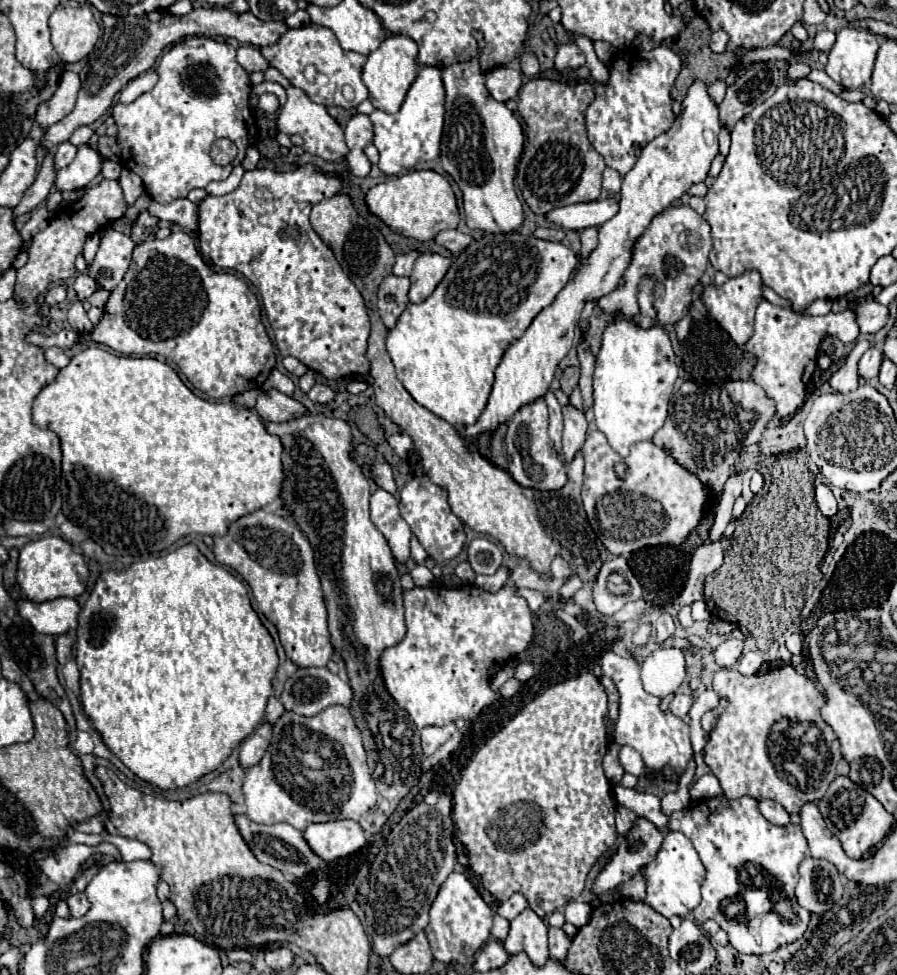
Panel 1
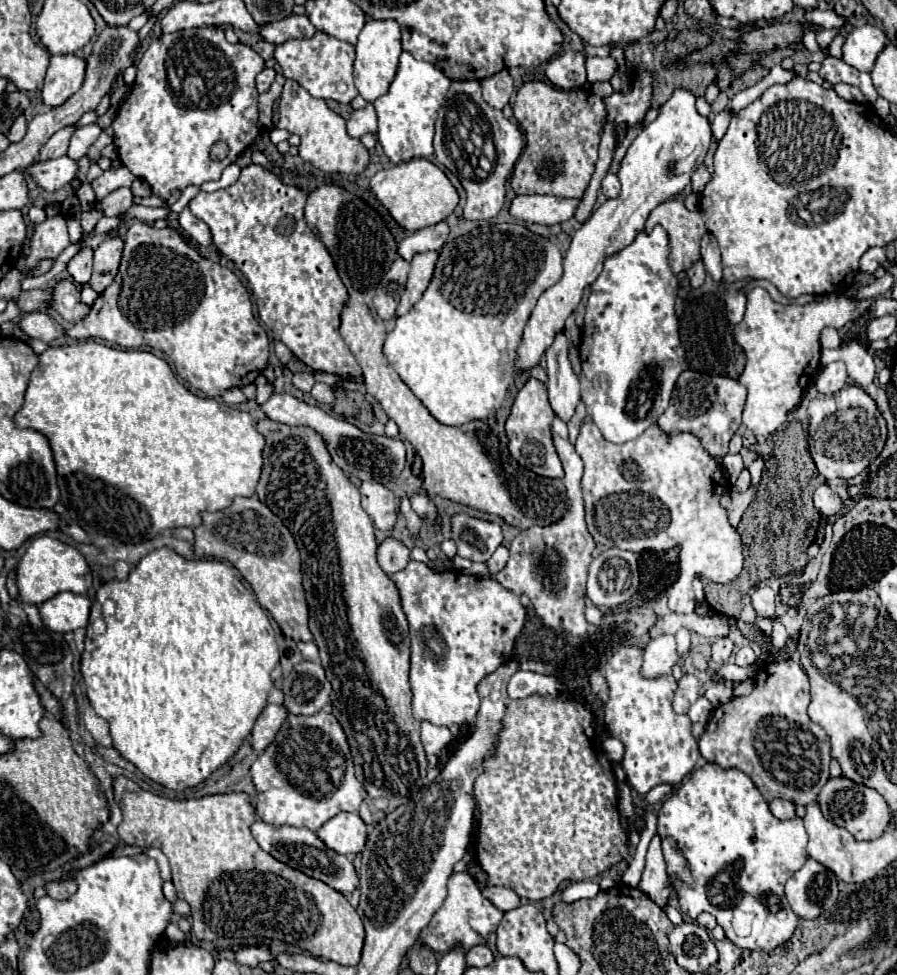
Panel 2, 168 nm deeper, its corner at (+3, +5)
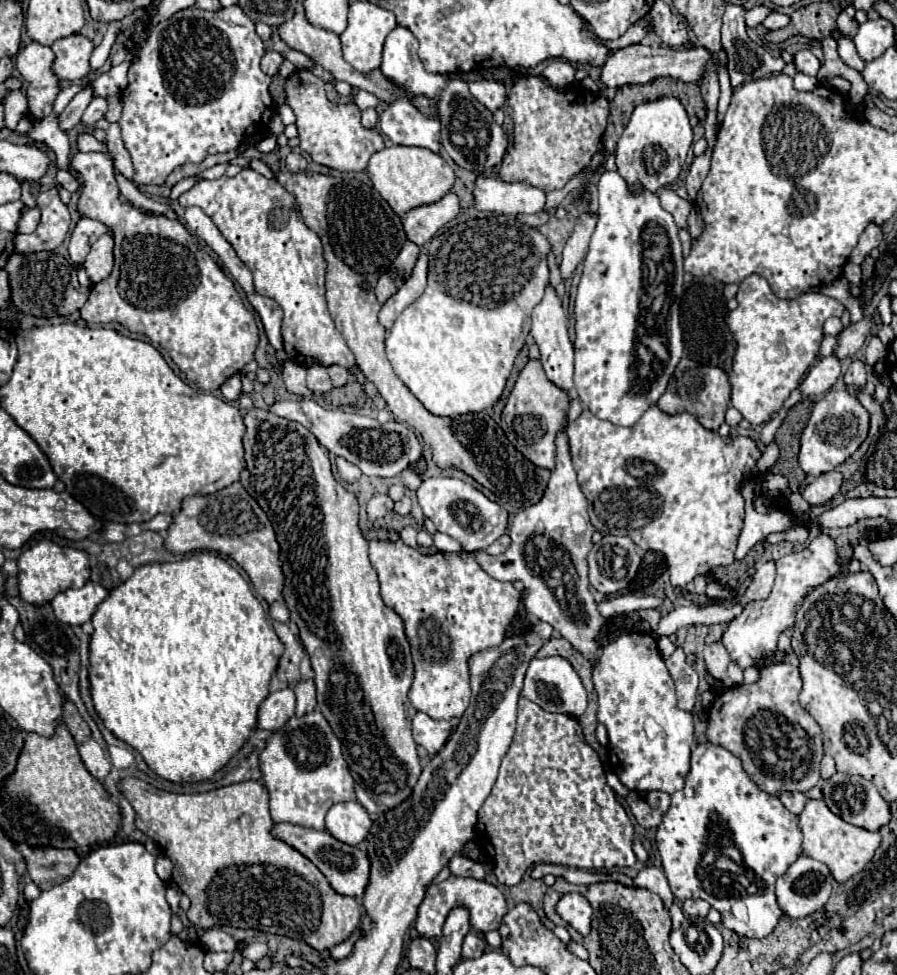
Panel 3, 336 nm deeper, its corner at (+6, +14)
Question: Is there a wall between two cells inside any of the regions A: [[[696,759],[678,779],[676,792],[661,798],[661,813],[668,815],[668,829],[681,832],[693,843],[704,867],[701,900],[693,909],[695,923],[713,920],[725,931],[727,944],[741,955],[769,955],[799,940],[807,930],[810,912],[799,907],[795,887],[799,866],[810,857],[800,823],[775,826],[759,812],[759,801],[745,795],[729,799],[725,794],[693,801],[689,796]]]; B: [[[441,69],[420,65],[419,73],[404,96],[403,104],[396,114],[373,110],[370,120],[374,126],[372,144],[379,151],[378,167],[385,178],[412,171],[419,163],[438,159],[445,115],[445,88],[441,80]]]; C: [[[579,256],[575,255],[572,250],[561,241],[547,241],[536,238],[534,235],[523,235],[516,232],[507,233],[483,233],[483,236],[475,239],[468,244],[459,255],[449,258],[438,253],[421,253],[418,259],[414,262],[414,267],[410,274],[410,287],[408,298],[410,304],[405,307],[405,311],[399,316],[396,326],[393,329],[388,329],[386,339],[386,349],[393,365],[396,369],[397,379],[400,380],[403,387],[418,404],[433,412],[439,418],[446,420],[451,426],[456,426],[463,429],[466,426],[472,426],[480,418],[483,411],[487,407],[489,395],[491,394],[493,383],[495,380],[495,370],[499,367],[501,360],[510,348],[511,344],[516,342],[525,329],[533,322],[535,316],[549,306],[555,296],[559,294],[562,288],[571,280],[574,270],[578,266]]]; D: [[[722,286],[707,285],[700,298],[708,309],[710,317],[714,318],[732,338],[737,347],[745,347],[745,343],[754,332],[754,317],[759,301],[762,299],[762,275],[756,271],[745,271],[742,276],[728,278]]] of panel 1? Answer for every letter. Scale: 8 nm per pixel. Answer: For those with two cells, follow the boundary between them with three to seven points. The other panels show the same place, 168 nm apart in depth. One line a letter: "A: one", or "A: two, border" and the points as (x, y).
A: two, border (693, 802), (687, 807), (672, 811), (668, 815)
B: one
C: two, border (451, 258), (449, 267), (429, 295), (418, 303), (410, 304)
D: one

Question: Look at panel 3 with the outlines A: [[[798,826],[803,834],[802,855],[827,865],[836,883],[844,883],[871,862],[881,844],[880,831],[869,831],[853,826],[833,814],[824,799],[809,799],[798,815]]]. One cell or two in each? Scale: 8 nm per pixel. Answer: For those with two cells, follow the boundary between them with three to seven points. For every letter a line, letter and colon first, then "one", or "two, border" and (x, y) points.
A: one

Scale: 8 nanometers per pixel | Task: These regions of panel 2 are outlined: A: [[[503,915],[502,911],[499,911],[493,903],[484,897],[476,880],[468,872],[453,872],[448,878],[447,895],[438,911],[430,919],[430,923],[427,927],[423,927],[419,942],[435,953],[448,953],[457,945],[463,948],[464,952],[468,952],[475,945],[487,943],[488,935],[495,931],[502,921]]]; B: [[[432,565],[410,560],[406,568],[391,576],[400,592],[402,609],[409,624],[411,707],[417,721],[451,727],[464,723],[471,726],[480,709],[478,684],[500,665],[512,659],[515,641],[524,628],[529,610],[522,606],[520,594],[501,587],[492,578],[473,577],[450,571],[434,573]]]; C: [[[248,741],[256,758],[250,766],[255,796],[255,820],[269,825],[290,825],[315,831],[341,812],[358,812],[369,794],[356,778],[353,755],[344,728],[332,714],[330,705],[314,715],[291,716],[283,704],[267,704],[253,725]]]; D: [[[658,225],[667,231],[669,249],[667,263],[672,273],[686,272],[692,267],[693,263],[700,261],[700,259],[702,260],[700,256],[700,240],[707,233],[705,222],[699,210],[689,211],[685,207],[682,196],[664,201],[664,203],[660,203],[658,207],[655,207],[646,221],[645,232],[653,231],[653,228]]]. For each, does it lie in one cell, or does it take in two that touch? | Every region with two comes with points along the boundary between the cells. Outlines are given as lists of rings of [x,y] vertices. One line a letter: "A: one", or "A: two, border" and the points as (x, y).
A: one
B: one
C: two, border (289, 714), (279, 726), (275, 737), (261, 753), (256, 755)
D: one

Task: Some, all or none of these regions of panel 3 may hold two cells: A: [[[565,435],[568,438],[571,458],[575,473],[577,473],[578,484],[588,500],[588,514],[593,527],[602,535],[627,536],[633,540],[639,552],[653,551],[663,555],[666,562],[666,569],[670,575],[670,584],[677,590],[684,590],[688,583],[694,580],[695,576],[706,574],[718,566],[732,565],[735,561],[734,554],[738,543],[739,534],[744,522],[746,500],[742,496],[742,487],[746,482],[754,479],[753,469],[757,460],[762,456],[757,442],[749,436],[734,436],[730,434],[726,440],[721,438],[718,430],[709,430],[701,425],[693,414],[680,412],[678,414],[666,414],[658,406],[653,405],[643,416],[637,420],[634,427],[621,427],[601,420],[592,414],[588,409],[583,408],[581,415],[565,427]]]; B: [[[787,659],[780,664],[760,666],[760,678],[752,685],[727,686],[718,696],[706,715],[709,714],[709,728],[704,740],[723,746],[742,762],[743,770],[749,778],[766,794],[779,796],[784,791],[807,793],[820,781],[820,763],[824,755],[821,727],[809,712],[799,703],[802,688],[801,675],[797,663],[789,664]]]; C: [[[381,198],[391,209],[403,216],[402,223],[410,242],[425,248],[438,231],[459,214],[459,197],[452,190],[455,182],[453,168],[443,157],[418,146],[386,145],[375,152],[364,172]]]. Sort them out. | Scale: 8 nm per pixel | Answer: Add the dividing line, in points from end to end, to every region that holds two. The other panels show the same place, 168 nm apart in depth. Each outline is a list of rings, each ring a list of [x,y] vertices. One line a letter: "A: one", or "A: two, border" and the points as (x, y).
A: one
B: one
C: two, border (451, 189), (431, 203), (412, 207), (403, 216)

